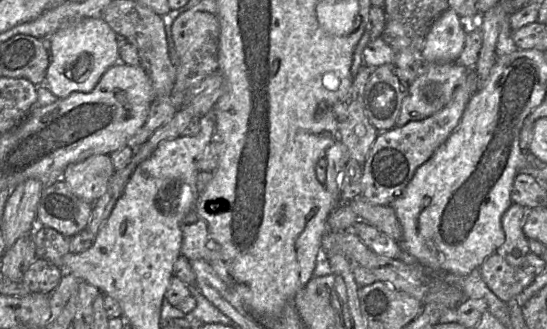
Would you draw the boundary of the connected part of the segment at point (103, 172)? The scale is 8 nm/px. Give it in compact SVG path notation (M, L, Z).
M93 155L68 165L62 179L79 199L94 204L106 192L114 172L110 155Z

